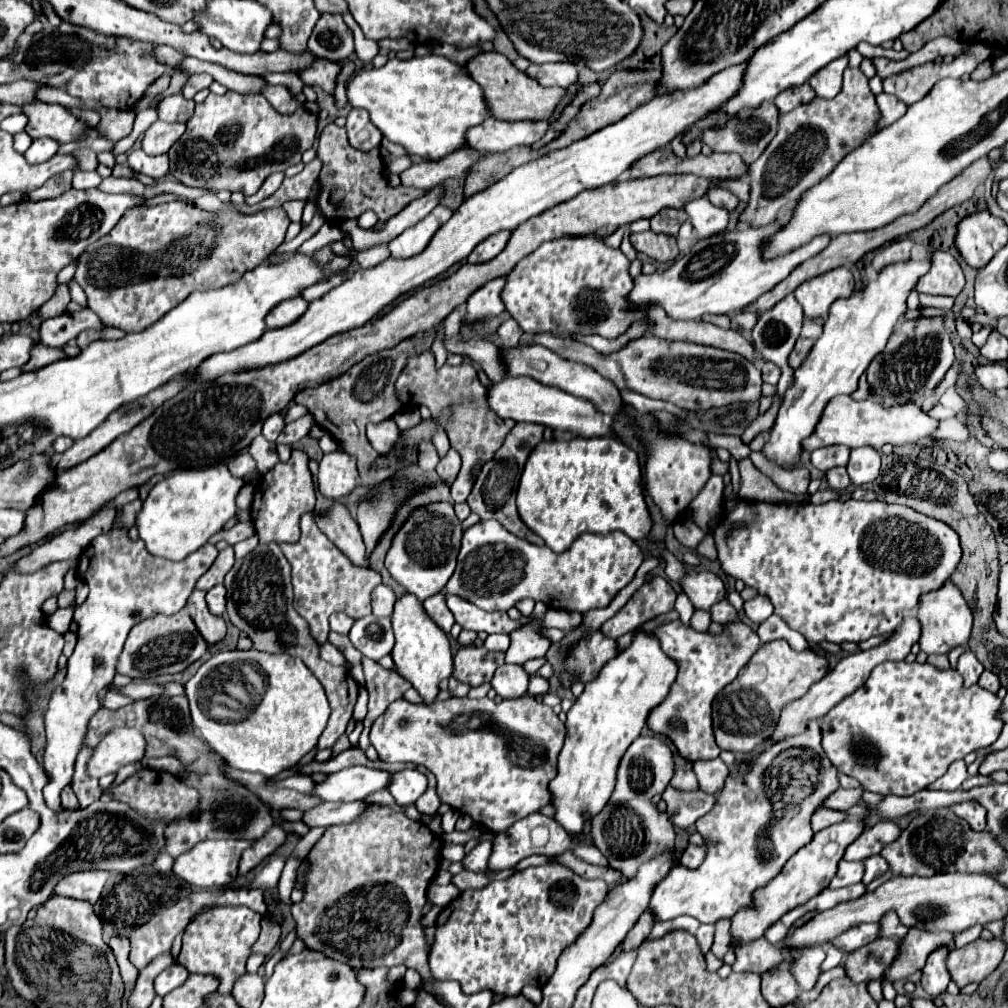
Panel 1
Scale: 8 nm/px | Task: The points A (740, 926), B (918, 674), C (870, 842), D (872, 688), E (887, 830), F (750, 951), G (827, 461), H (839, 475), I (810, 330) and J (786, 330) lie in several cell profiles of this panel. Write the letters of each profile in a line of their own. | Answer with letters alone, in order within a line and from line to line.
A
B D
C E
F
G
H
I
J

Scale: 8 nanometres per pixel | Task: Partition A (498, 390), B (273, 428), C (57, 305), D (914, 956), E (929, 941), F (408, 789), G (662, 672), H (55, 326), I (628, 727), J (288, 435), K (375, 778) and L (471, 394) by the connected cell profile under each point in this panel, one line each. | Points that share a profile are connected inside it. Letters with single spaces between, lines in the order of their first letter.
A
B
C
D E
F
G I
H
J
K
L

